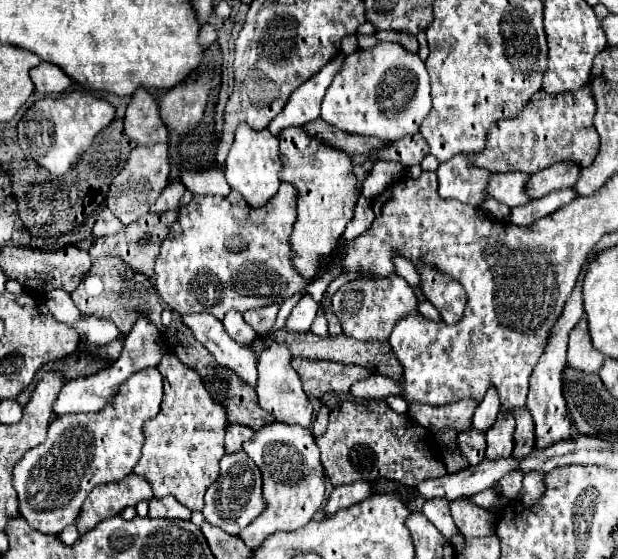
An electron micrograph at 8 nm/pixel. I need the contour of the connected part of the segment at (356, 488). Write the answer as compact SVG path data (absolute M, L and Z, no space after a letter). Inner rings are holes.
M353 482L347 486L337 486L329 494L329 500L325 504L325 514L331 516L337 510L343 510L343 508L349 508L357 502L363 502L371 494L373 494L373 482Z

